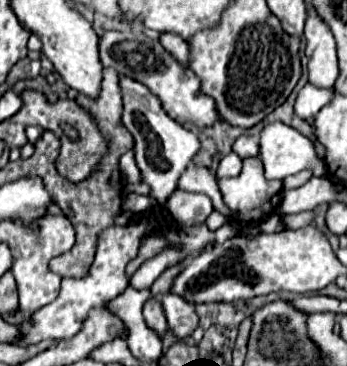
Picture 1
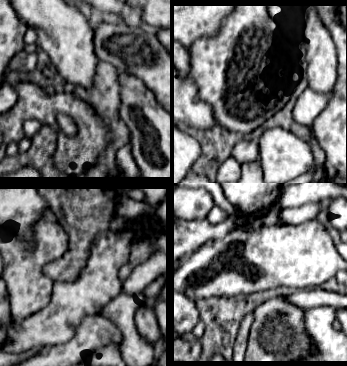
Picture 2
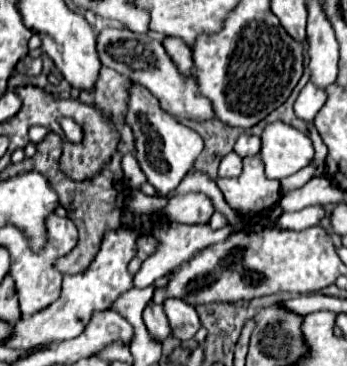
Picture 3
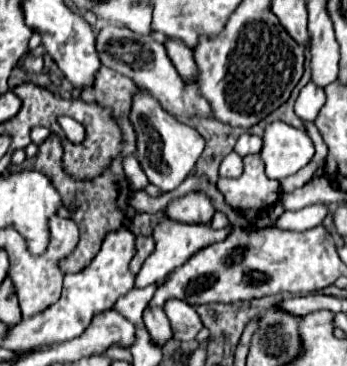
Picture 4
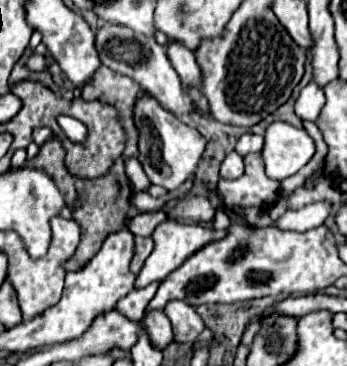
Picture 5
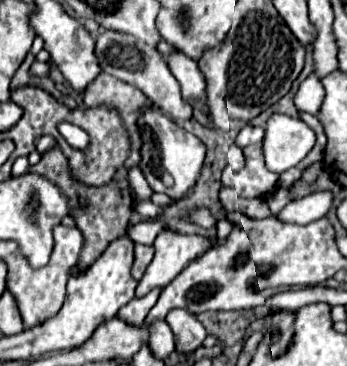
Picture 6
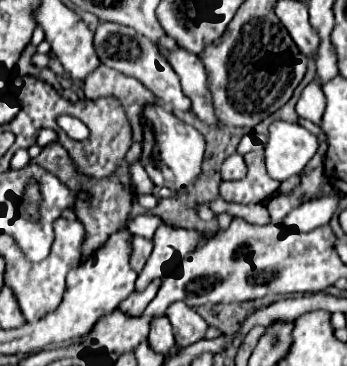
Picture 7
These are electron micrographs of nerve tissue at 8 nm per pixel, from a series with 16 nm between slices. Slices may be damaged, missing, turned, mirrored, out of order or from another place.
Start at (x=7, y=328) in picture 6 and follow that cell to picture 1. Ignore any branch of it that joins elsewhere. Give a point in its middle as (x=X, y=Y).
(x=5, y=298)

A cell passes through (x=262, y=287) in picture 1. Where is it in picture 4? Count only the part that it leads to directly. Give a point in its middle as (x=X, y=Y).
(x=250, y=264)

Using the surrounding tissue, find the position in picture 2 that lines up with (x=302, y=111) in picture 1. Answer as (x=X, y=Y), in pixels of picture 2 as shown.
(x=301, y=116)

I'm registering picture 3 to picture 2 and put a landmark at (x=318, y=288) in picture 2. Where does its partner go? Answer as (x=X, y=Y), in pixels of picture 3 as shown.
(x=318, y=293)

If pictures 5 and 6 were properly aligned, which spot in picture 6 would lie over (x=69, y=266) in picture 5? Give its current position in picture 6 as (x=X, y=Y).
(x=70, y=273)

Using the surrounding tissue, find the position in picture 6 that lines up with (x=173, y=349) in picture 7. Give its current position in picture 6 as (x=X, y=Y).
(x=174, y=356)

